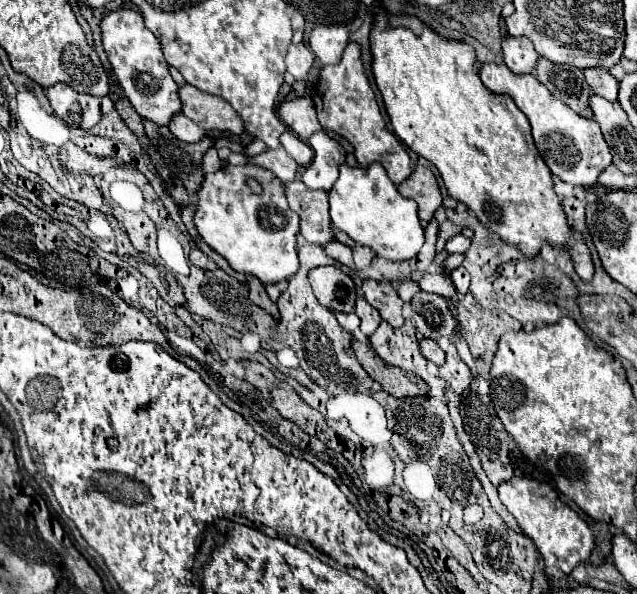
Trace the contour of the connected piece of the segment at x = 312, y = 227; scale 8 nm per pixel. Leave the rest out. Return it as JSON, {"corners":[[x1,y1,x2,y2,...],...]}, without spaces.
{"corners":[[289,182,285,194,291,210,301,216,301,234,311,244,325,246,335,240,331,220,329,220,329,202,327,192,309,190,303,182]]}

